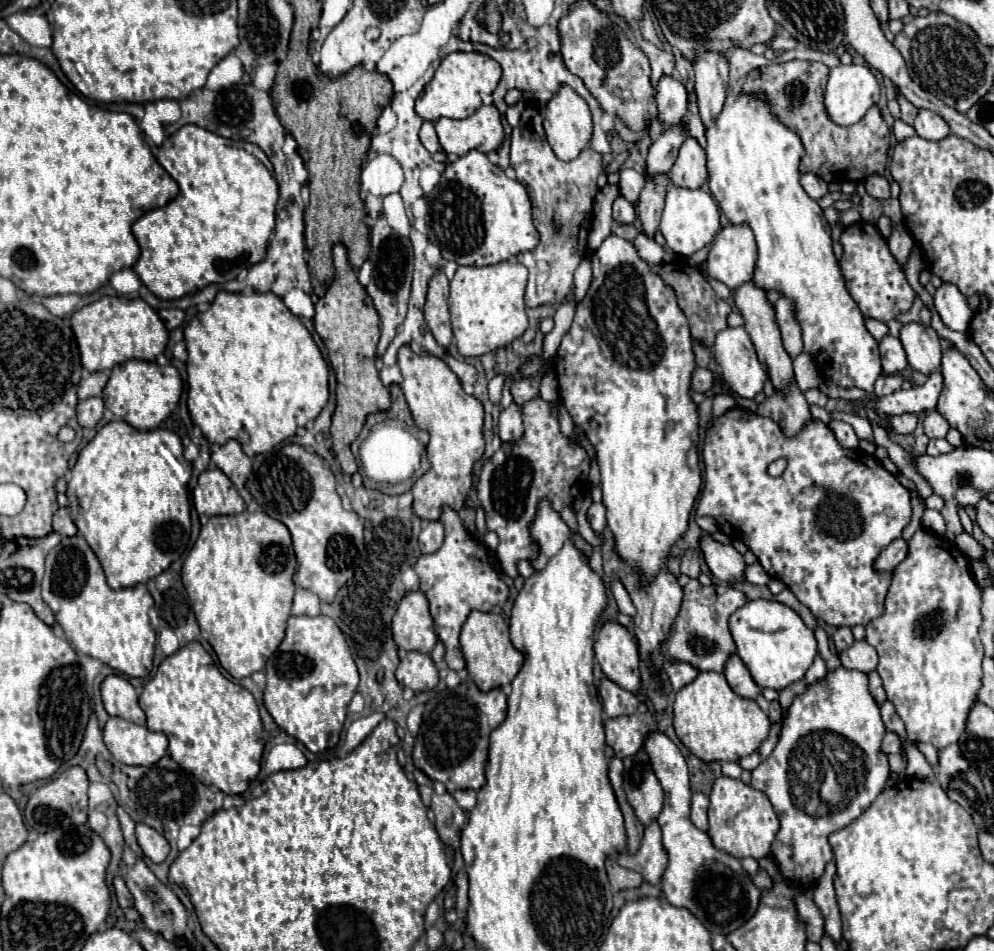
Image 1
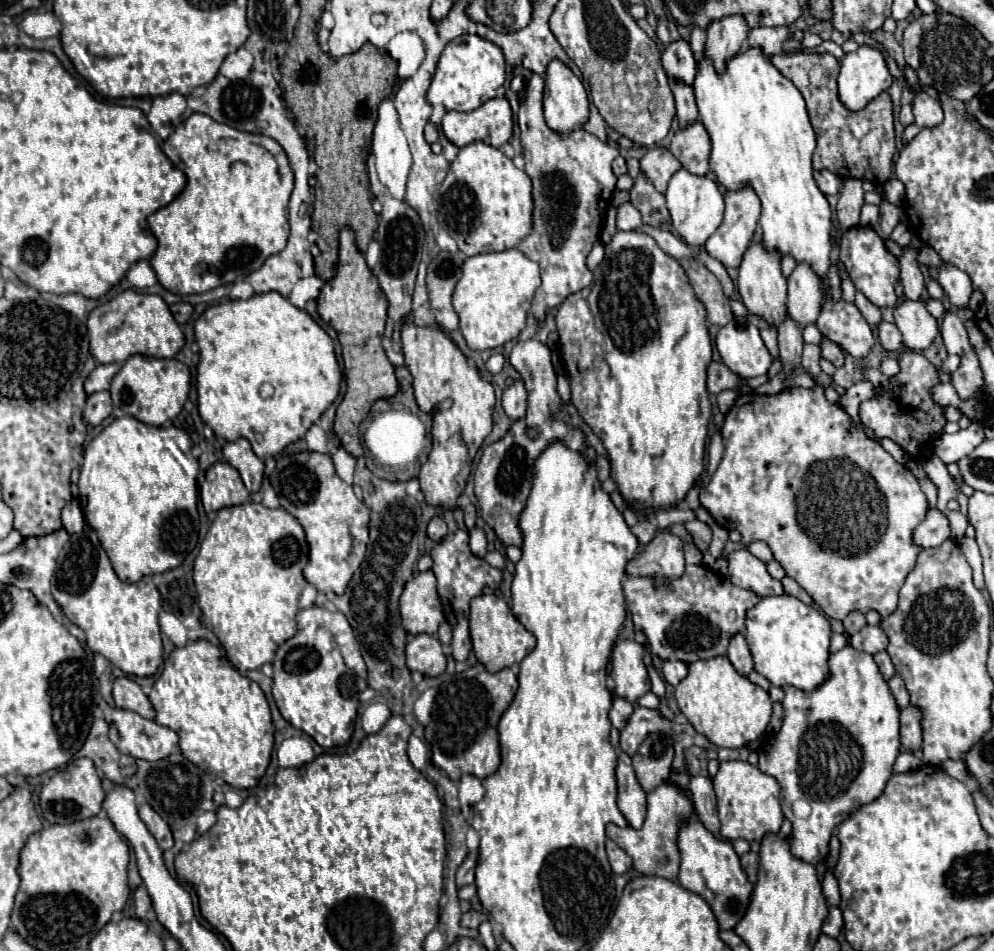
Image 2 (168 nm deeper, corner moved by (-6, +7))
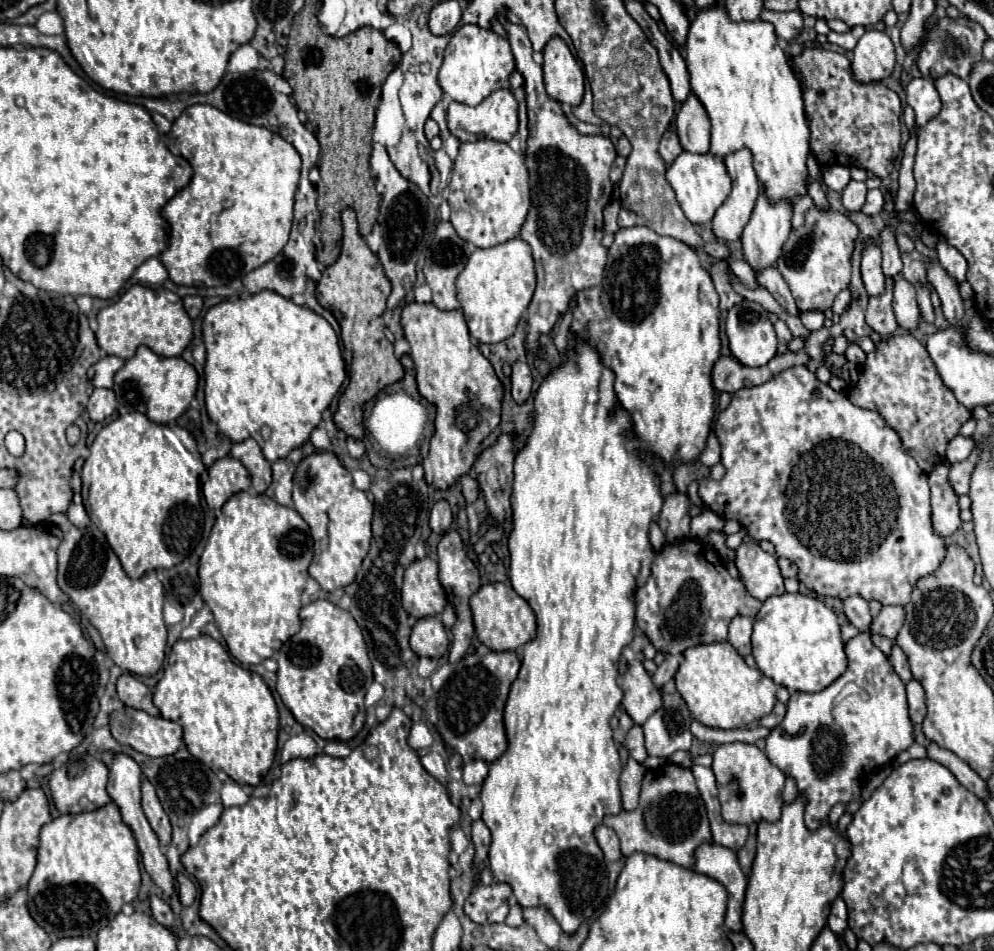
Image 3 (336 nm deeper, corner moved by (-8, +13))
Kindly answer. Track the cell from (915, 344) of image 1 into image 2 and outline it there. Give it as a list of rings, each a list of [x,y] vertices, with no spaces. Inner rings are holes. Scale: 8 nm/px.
[[[901,302],[901,306],[895,308],[895,324],[903,334],[903,344],[915,352],[927,350],[939,334],[939,324],[923,302]]]

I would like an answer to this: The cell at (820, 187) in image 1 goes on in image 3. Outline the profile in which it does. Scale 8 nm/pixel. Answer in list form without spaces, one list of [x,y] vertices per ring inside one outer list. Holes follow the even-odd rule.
[[[841,164],[829,166],[827,172],[823,172],[823,180],[825,180],[825,184],[827,184],[831,190],[841,192],[841,190],[849,184],[849,180],[851,180],[849,168],[847,168],[847,166],[841,166]]]

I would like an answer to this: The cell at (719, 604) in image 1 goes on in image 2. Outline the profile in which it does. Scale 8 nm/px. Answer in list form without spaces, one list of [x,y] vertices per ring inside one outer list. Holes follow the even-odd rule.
[[[687,564],[683,578],[679,578],[671,584],[657,580],[657,578],[625,578],[623,592],[625,592],[627,608],[633,616],[633,624],[647,636],[651,652],[657,654],[661,660],[675,658],[675,660],[681,660],[687,664],[695,662],[697,658],[709,660],[709,658],[725,654],[729,640],[735,634],[745,632],[745,612],[759,602],[755,592],[731,584],[725,576],[713,572],[705,566],[693,566],[693,564]]]

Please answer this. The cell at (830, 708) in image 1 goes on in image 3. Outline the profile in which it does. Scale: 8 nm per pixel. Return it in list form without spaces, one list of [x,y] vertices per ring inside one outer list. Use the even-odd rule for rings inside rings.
[[[867,632],[849,640],[845,652],[849,658],[845,674],[821,692],[793,692],[785,720],[767,736],[767,758],[783,774],[793,776],[799,792],[807,796],[805,824],[811,830],[827,820],[835,804],[861,796],[863,772],[891,762],[899,750],[907,750],[915,742],[905,684],[889,664],[889,658],[869,640]],[[851,680],[857,682],[857,694],[835,704],[837,694]],[[859,692],[863,692],[863,696]]]

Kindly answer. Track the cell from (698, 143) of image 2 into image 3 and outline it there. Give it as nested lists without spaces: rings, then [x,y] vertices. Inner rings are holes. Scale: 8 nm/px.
[[[689,94],[689,98],[681,104],[681,110],[677,112],[675,128],[681,138],[681,146],[685,150],[701,152],[701,154],[709,150],[711,124],[705,106],[699,102],[695,94]]]

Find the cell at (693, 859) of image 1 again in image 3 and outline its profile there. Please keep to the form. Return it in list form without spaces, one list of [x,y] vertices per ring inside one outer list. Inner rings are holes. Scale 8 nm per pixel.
[[[701,844],[697,848],[697,864],[693,866],[695,872],[705,874],[709,878],[715,878],[727,888],[729,902],[727,902],[727,918],[725,924],[741,932],[741,914],[743,914],[743,900],[747,890],[747,878],[739,868],[737,854],[729,852],[729,848],[721,848],[717,844]]]

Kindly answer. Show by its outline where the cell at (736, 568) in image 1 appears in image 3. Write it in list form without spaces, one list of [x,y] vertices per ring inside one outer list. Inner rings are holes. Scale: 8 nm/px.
[[[743,542],[737,548],[735,566],[741,574],[741,582],[753,598],[767,600],[769,596],[781,596],[785,592],[777,558],[763,552],[757,542]]]

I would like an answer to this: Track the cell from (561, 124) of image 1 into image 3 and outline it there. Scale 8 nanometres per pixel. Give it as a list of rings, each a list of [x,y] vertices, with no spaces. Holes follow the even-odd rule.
[[[551,38],[543,48],[543,72],[545,72],[545,88],[549,96],[557,102],[567,102],[577,106],[583,98],[585,74],[577,60],[573,58],[569,46],[559,38]]]

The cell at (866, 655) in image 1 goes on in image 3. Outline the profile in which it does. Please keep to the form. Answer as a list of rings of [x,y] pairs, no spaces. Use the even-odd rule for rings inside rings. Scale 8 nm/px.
[[[883,606],[879,616],[873,618],[871,632],[877,632],[885,638],[895,640],[903,622],[905,622],[905,608],[903,606]]]

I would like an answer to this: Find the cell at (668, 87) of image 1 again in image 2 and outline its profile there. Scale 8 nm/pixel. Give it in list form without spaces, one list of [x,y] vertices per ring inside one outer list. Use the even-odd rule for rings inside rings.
[[[685,40],[669,44],[665,48],[661,60],[663,60],[663,68],[671,82],[683,82],[687,86],[693,84],[695,74],[697,74],[697,62]]]

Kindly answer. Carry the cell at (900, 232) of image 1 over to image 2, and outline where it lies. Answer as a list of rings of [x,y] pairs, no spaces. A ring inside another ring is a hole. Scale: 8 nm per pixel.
[[[905,246],[899,256],[899,266],[901,266],[901,284],[905,290],[905,296],[909,300],[919,300],[925,288],[925,282],[923,282],[923,274],[917,262],[917,250]]]

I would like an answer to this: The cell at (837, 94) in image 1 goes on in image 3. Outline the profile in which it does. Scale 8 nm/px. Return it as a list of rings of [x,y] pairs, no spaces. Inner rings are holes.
[[[867,30],[853,50],[851,68],[855,72],[855,78],[863,84],[887,78],[895,68],[891,38],[881,30]]]

